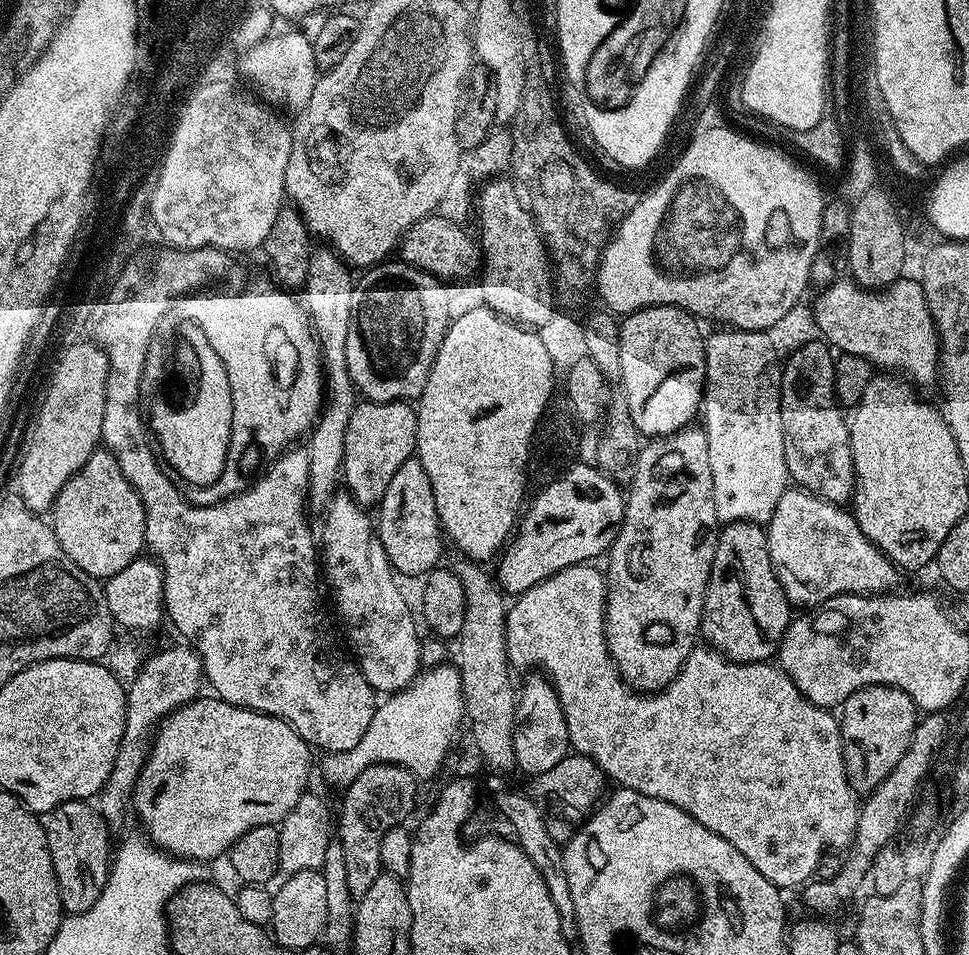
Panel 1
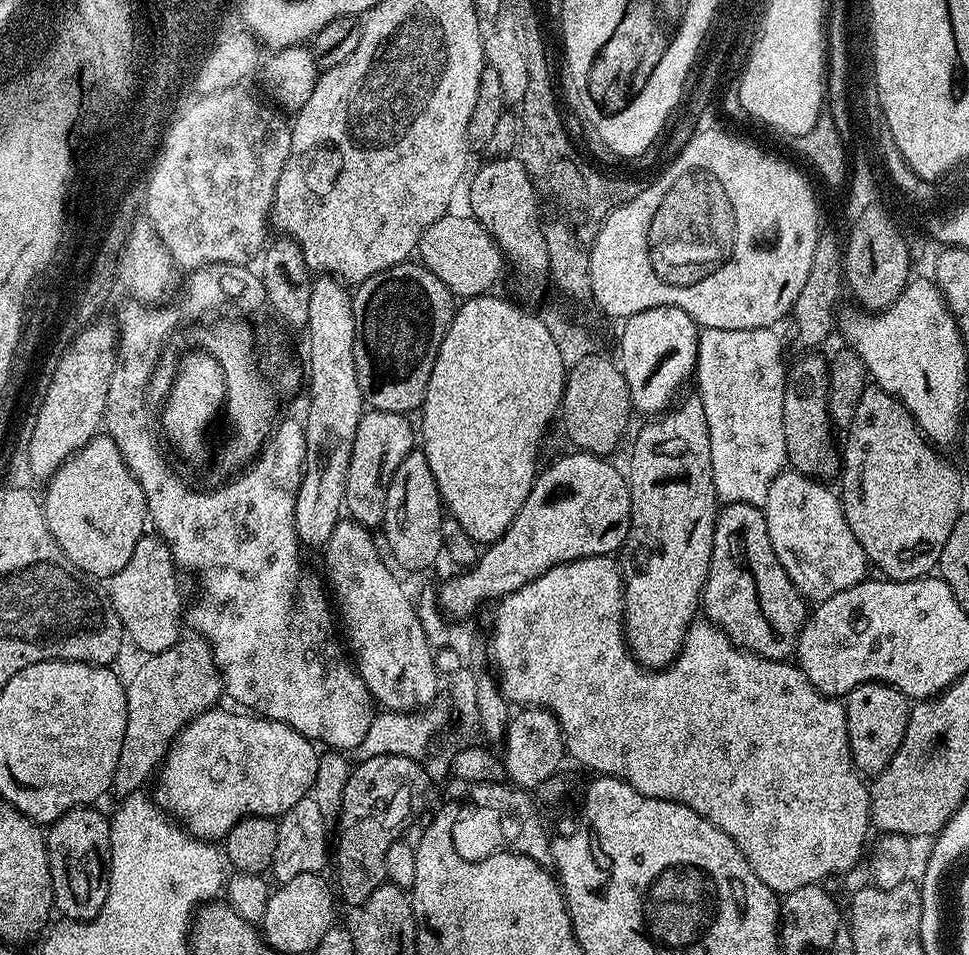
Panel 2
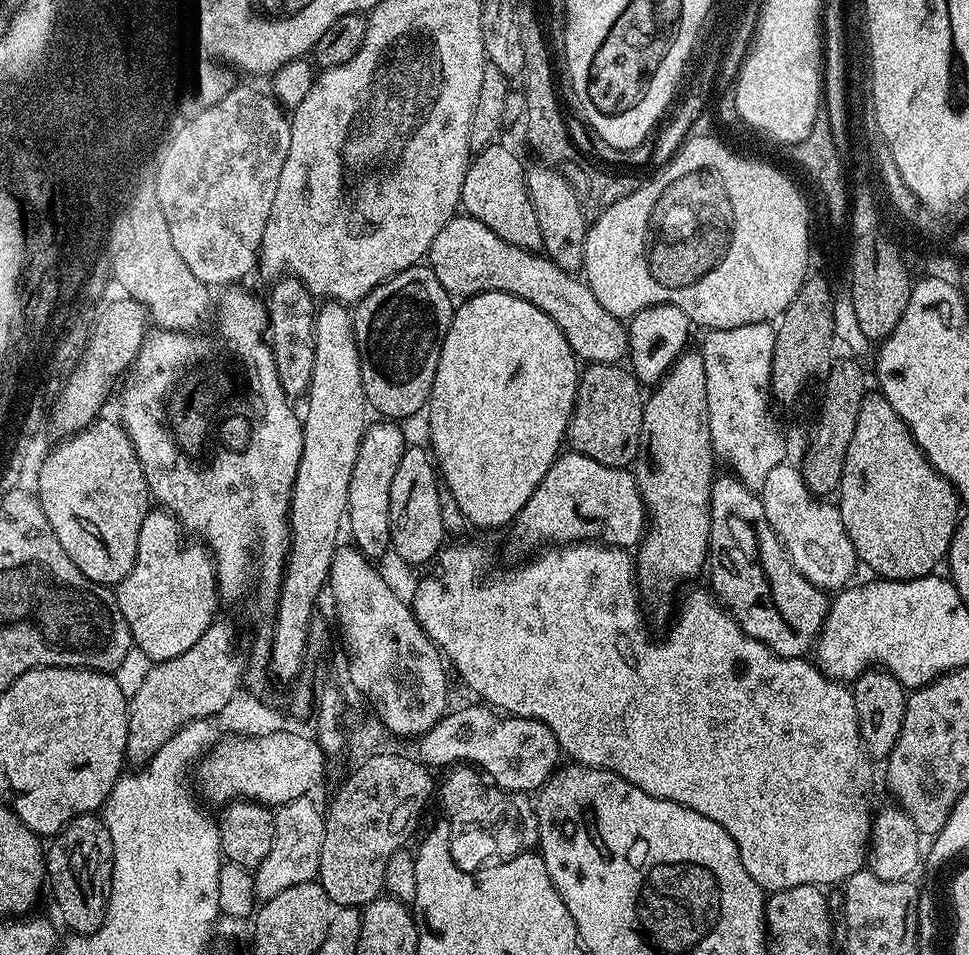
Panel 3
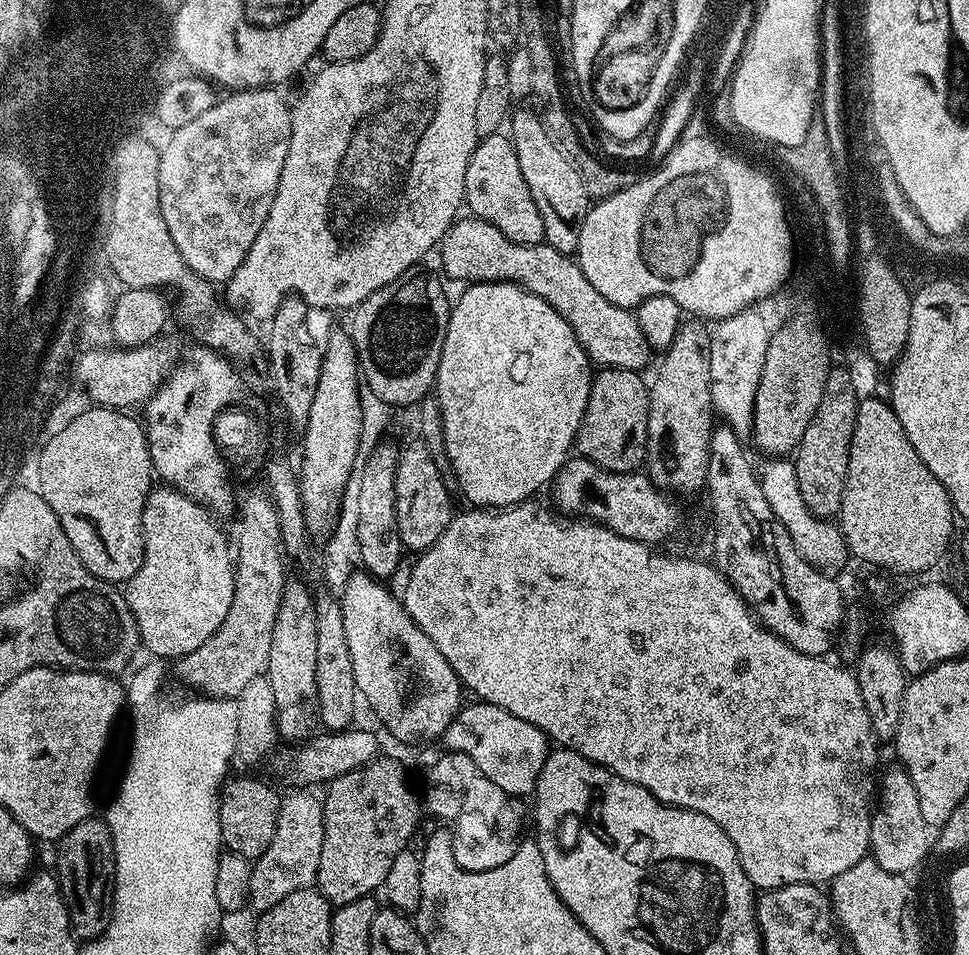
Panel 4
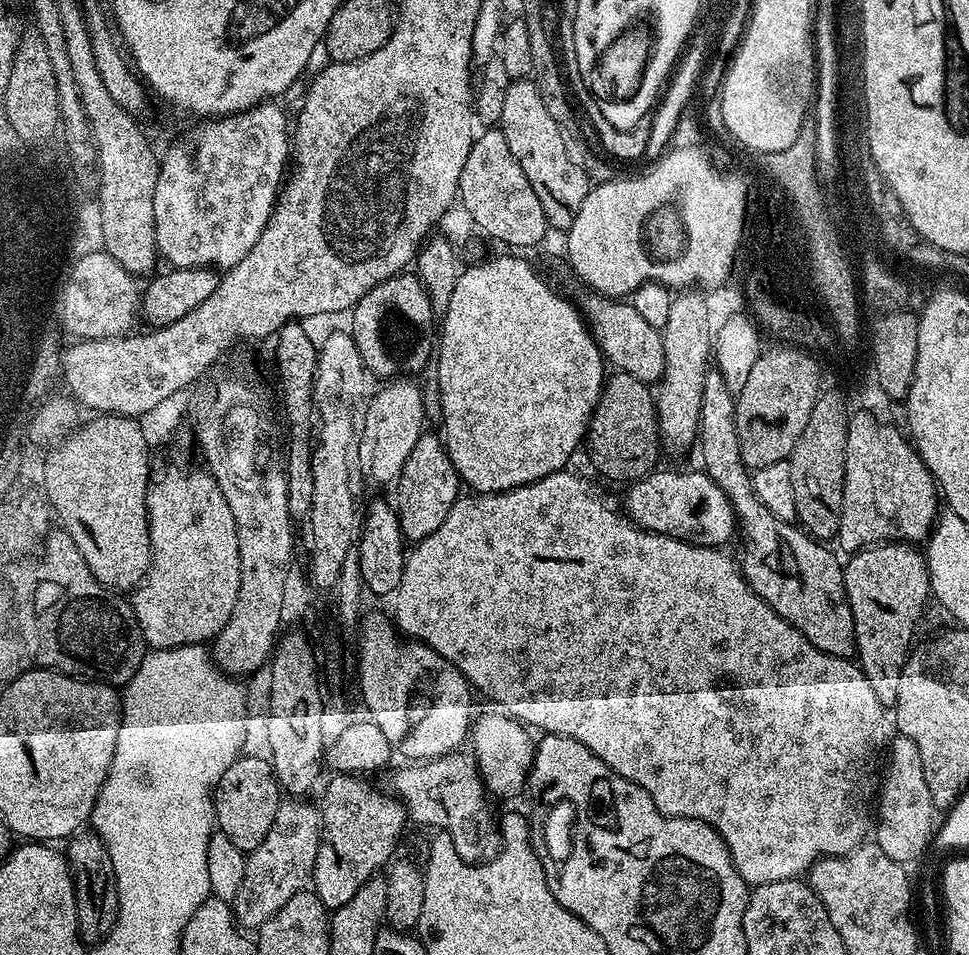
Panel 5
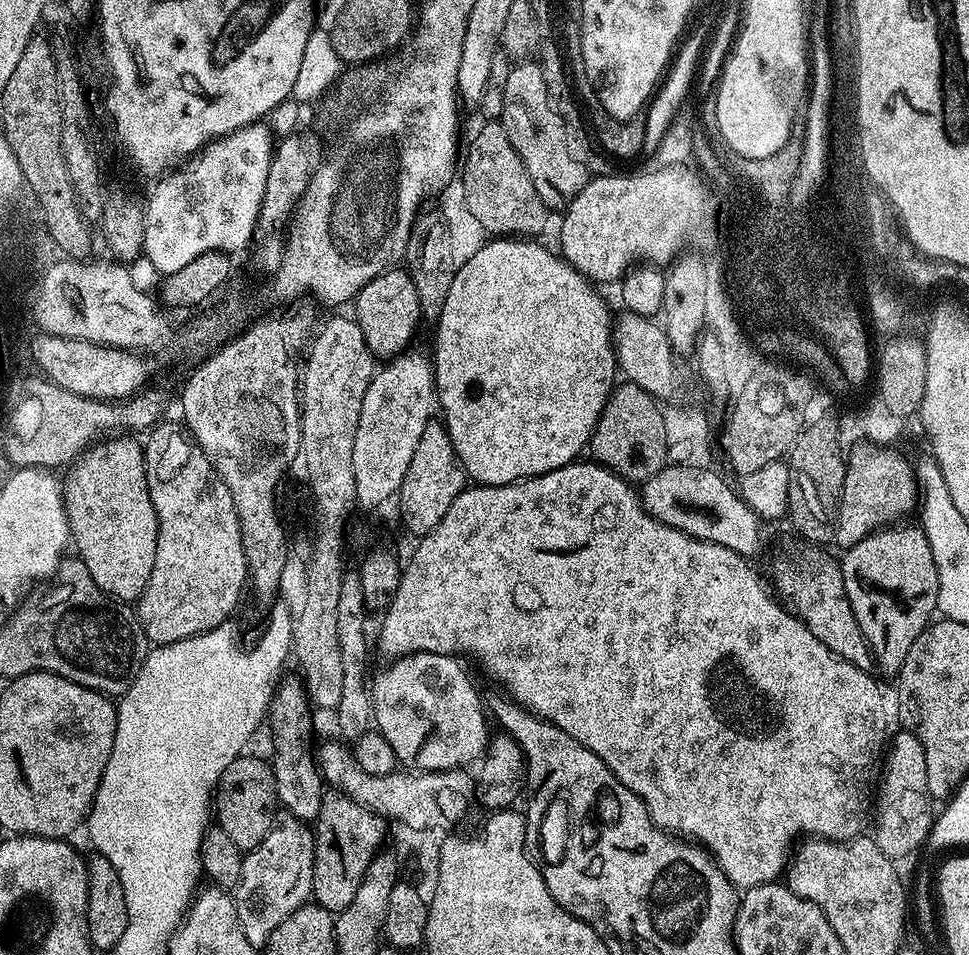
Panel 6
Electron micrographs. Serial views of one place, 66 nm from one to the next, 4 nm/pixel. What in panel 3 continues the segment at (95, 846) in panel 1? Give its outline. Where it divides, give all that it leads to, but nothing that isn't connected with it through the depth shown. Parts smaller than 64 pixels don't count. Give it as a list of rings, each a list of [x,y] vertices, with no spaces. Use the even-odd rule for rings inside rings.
[[[99,815],[75,816],[46,848],[46,880],[64,924],[78,936],[97,932],[106,918],[112,885],[112,839]]]

